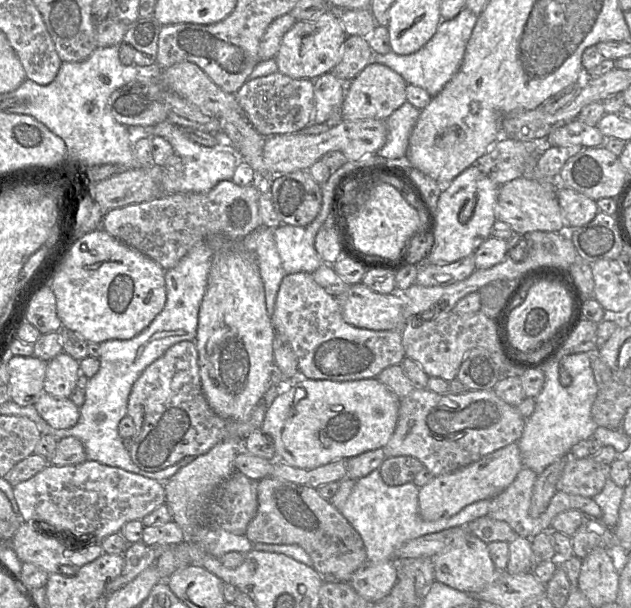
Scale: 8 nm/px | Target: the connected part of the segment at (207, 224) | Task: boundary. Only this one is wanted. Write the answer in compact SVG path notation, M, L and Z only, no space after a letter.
M222 180L205 193L160 195L146 202L111 209L104 213L100 228L168 270L176 266L189 249L207 235L224 235L232 240L240 240L262 226L259 195L255 184L239 186L232 180Z

